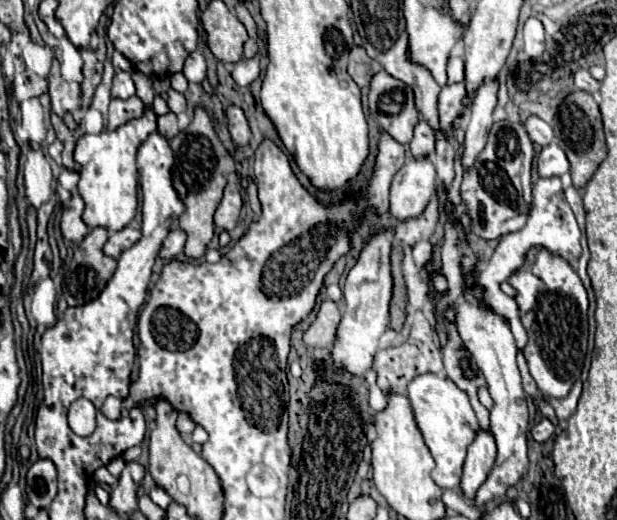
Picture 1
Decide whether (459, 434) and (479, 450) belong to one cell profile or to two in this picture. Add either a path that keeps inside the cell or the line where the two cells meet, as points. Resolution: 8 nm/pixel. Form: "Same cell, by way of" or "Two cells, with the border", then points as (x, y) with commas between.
Two cells, with the border (458, 491), (460, 486), (460, 479), (462, 478), (462, 469), (466, 458), (467, 448), (475, 441), (475, 438), (477, 437), (479, 431), (482, 430)

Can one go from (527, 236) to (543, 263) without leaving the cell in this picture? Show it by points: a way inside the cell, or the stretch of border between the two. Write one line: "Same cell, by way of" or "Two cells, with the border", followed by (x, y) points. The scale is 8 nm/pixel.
Two cells, with the border (506, 283), (511, 274), (523, 266), (528, 253), (534, 247), (546, 248), (550, 255), (560, 256), (571, 266)

